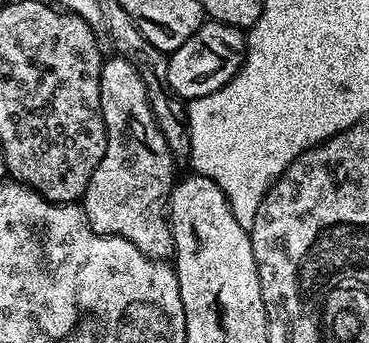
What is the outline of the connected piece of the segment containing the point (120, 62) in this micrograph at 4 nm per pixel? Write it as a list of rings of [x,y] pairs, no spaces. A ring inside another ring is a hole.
[[[108,57],[101,68],[101,112],[107,129],[105,156],[101,156],[101,164],[97,164],[85,188],[81,205],[91,229],[99,234],[116,234],[118,238],[129,240],[137,248],[141,248],[145,256],[167,260],[175,252],[171,239],[171,223],[167,217],[167,199],[171,197],[171,188],[177,178],[176,159],[161,134],[161,128],[155,122],[151,104],[147,99],[143,74],[138,68],[128,58]]]

